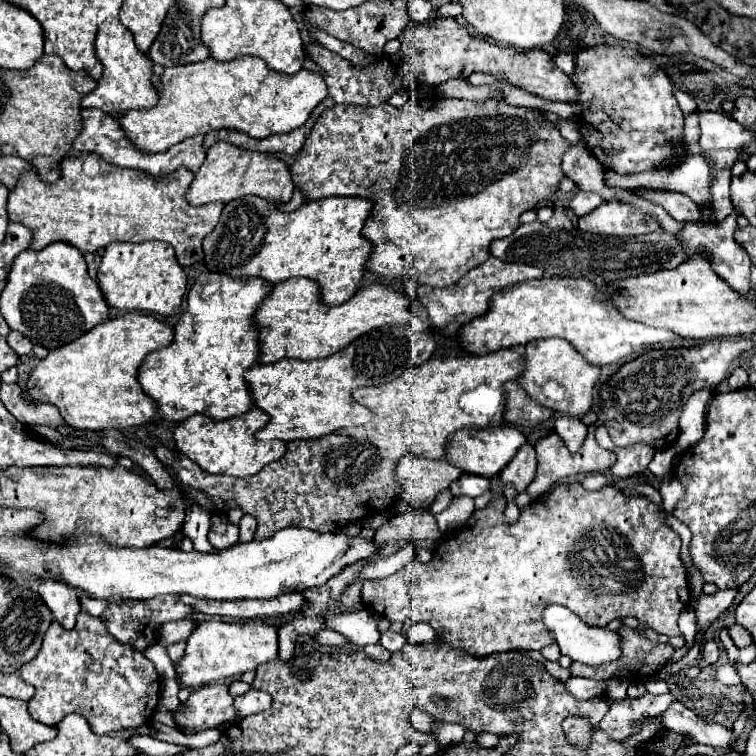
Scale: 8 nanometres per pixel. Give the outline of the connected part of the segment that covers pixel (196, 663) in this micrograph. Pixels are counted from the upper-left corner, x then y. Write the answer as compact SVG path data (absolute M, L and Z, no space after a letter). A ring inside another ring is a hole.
M210 620L198 624L198 628L188 636L184 656L176 662L176 678L186 688L202 688L240 676L248 670L256 670L258 664L278 658L278 632L266 622L254 620L244 624L228 624L222 620Z

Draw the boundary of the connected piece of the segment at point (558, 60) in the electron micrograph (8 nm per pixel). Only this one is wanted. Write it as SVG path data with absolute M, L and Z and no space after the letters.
M558 54L558 56L554 56L552 58L552 62L562 70L562 72L566 72L566 74L571 78L574 74L574 58L570 56L570 54Z

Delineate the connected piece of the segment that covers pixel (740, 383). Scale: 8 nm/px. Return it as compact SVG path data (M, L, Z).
M736 368L736 370L734 370L732 374L730 374L730 380L728 380L728 386L730 386L732 390L748 386L748 374L746 374L746 370L742 370L742 368Z

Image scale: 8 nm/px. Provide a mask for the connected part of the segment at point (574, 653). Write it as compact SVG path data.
M550 606L544 612L544 624L550 632L554 632L556 642L560 646L560 652L564 656L568 656L574 662L582 662L582 664L590 664L590 666L598 666L604 662L612 662L618 660L622 650L620 650L620 636L614 630L606 630L606 628L594 628L584 624L574 612L570 612L566 606Z

